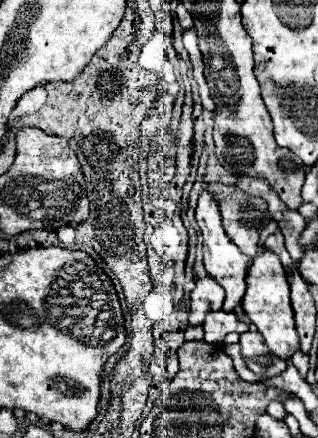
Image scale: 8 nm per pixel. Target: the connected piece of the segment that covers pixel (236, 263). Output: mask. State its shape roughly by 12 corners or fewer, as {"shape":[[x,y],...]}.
{"shape":[[207,190],[195,218],[203,234],[205,270],[227,292],[233,312],[251,260],[227,240]]}

